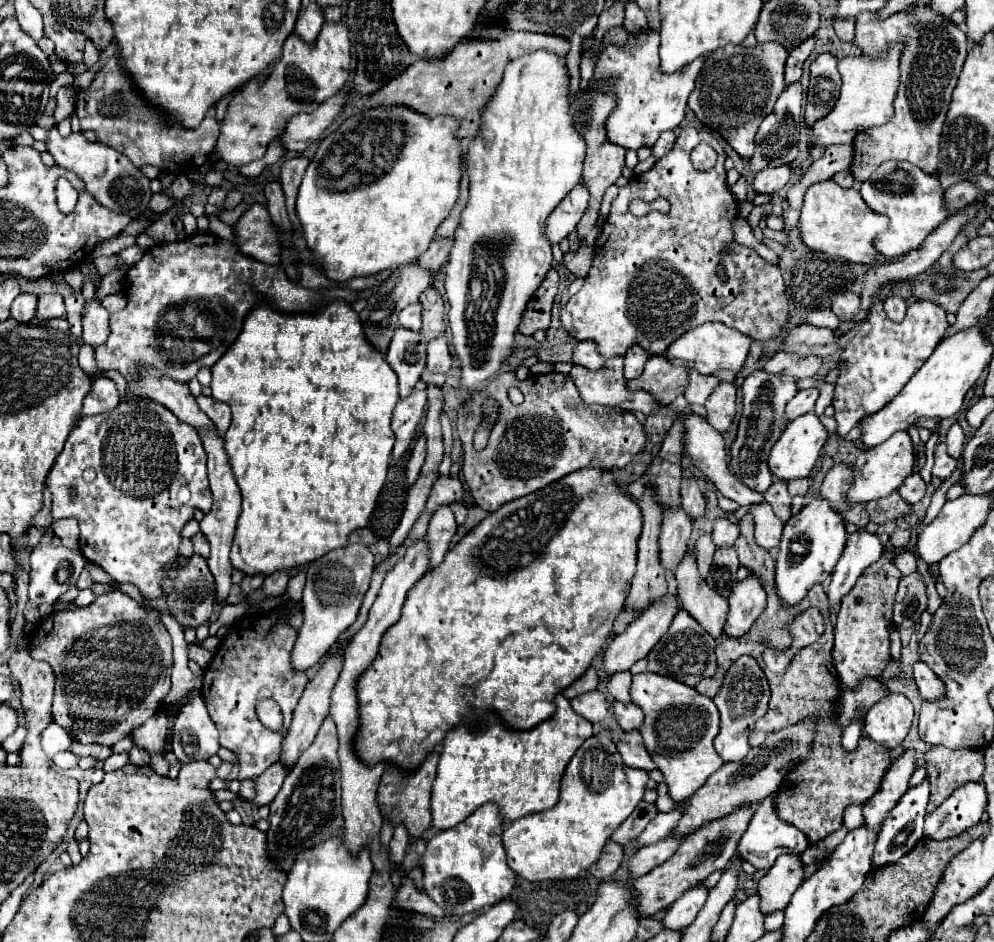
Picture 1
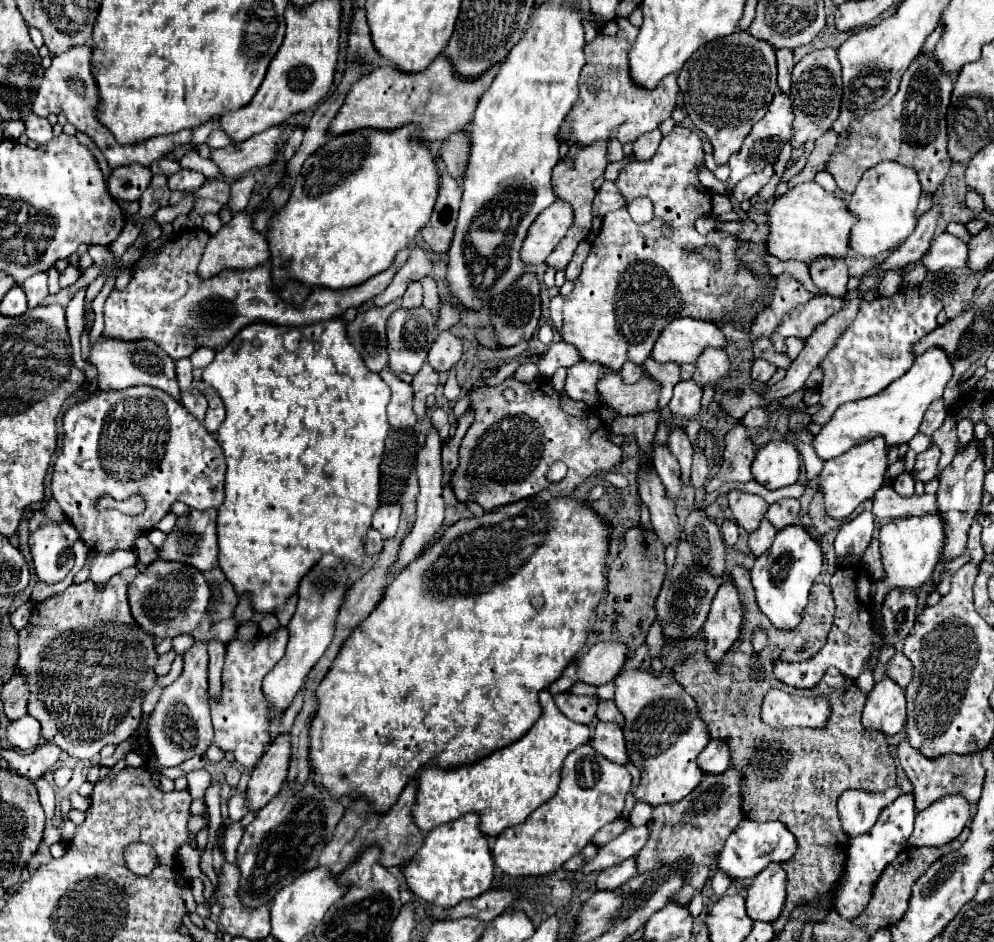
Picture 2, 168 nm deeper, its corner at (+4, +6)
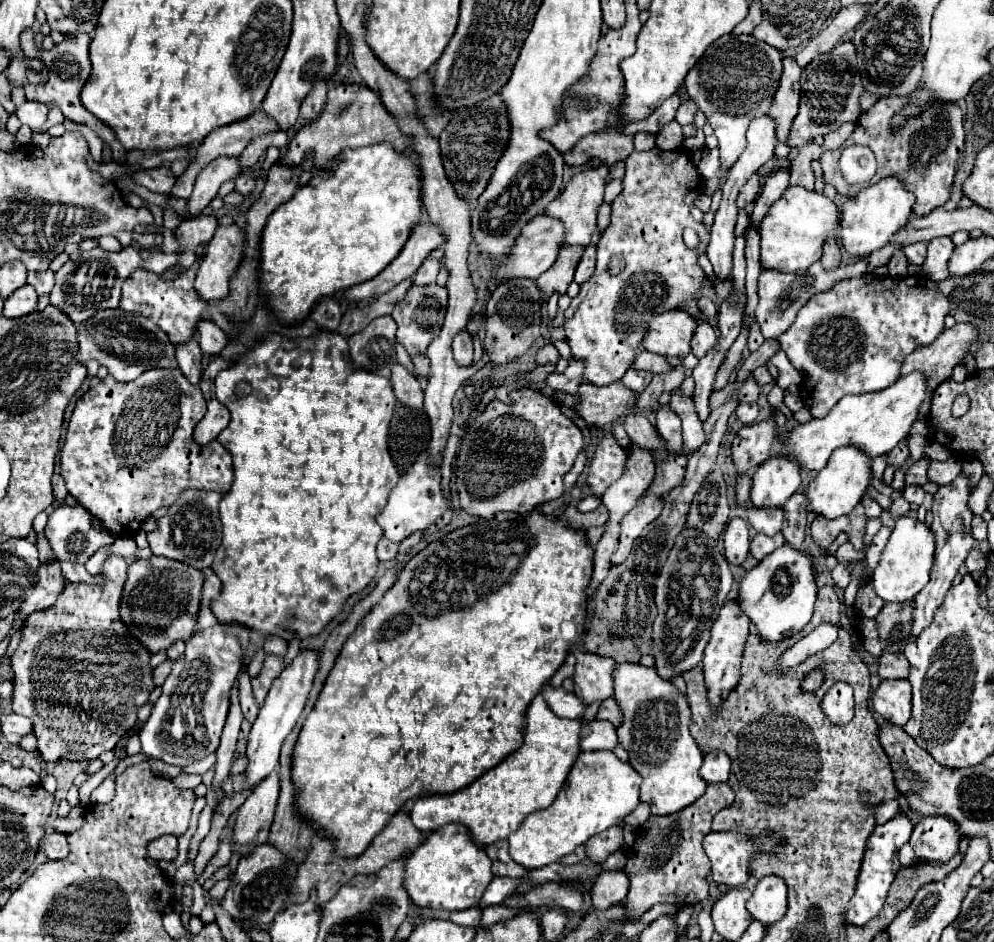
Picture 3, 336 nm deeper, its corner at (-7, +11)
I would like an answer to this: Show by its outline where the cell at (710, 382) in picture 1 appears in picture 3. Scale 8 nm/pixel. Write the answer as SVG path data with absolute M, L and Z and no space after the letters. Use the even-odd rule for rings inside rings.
M643 351L643 353L637 357L637 361L635 361L633 367L635 367L635 369L647 369L647 371L651 371L651 373L667 373L667 371L673 369L673 365L671 365L665 357L659 357L659 355L649 353L649 351Z

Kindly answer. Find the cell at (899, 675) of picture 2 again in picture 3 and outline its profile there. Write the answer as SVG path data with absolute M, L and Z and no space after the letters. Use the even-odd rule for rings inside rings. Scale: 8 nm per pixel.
M883 653L879 661L881 679L907 679L909 677L909 661L903 653Z

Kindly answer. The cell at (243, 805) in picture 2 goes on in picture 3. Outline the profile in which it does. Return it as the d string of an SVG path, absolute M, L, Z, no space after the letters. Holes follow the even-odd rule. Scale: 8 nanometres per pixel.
M231 832L223 841L220 841L217 853L209 861L201 877L198 879L201 886L207 879L211 878L211 875L213 875L219 868L226 866L229 863L232 855L232 836L233 833Z

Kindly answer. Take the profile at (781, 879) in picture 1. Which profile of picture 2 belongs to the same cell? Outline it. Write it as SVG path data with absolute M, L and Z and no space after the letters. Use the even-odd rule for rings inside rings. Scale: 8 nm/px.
M770 864L762 870L752 886L748 888L746 896L746 912L752 920L760 922L774 922L786 900L786 874L780 864Z

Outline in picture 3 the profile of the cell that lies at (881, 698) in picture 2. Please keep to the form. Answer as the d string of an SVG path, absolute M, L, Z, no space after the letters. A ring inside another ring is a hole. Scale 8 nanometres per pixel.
M885 679L873 691L871 705L889 723L903 727L911 717L911 685L905 679Z

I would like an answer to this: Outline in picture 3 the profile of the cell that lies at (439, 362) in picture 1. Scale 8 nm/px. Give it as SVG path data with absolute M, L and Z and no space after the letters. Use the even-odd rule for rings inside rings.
M461 331L455 335L453 357L459 365L471 365L471 361L473 361L473 337L467 331Z

